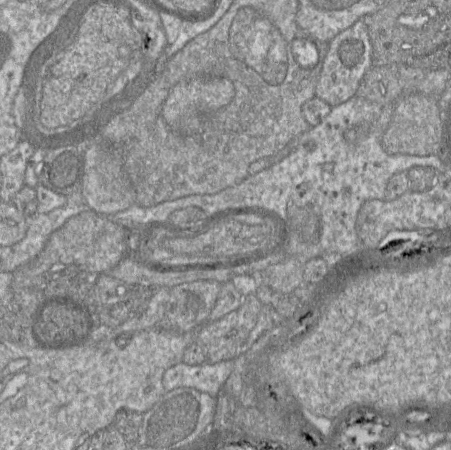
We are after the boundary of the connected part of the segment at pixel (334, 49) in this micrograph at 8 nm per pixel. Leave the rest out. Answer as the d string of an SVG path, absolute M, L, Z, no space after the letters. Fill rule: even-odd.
M363 20L356 21L351 27L340 32L328 45L328 52L315 88L315 96L335 107L356 95L362 78L373 66L372 45Z

